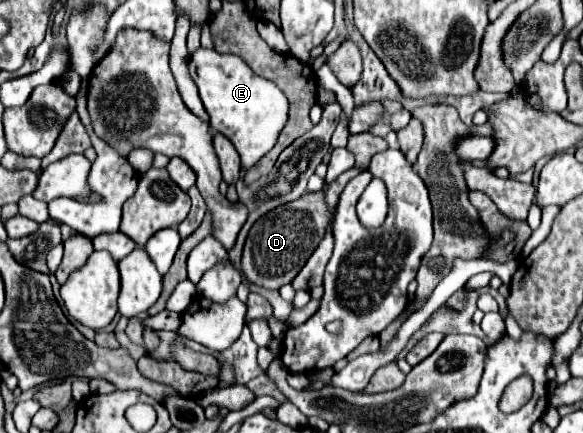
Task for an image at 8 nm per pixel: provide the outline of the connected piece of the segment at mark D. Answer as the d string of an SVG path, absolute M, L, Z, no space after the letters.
M323 192L303 194L299 200L267 212L251 226L247 234L241 256L241 272L251 284L267 290L279 290L283 284L289 284L299 274L299 270L323 238L327 224L329 212L323 202Z

